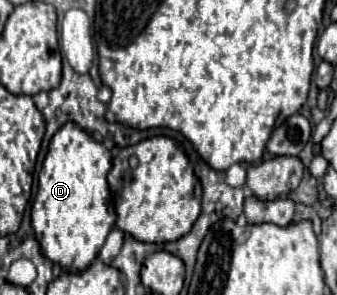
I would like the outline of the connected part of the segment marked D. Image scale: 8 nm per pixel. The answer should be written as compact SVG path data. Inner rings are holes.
M66 122L50 140L48 154L38 174L38 192L32 204L32 226L44 256L68 272L86 270L98 256L108 232L114 228L116 214L108 190L108 170L112 168L110 150L92 134Z

